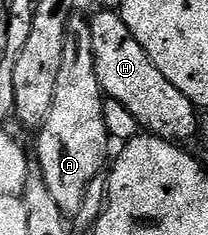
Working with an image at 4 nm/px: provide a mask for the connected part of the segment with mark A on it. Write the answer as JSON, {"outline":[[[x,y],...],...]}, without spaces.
{"outline":[[[71,16],[66,25],[64,56],[60,56],[60,72],[56,76],[56,96],[52,96],[52,108],[37,131],[37,169],[56,200],[56,208],[67,216],[80,211],[88,184],[107,169],[112,147],[108,128],[104,128],[104,95],[96,76],[92,28],[85,17],[78,17]]]}

